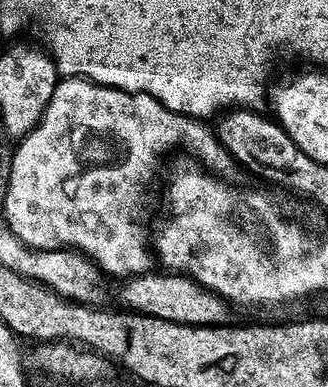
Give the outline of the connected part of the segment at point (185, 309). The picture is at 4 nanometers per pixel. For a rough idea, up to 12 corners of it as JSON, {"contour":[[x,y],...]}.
{"contour":[[185,275],[126,280],[126,308],[188,327],[224,326],[228,302]]}

